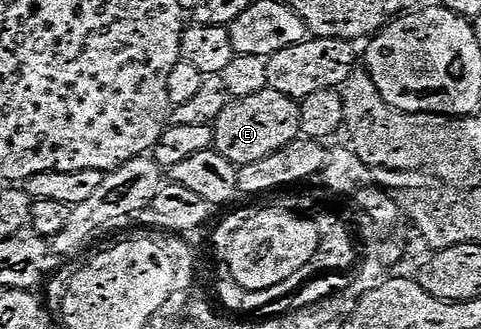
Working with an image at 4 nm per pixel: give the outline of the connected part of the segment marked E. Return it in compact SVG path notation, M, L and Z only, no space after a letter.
M268 89L222 106L212 124L213 147L230 163L240 165L259 161L293 143L301 135L300 102Z

